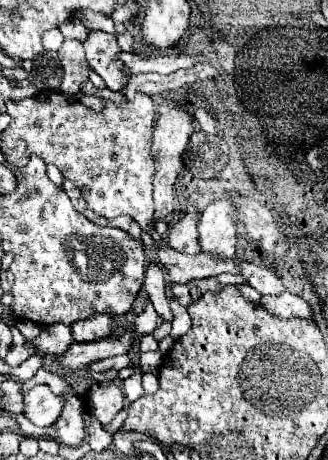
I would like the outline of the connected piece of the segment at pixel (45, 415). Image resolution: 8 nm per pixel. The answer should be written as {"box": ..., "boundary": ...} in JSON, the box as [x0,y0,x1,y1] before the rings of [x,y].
{"box":[25,384,65,426],"boundary":[[[47,384],[35,386],[25,394],[25,416],[35,426],[49,426],[53,424],[59,414],[63,412],[65,398],[63,394],[53,394]]]}

